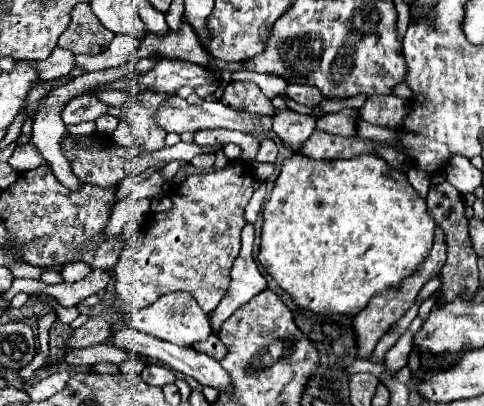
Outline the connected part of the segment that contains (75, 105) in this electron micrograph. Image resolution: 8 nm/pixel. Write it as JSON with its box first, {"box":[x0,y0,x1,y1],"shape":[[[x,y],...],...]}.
{"box":[62,94,106,126],"shape":[[[82,94],[72,98],[66,108],[62,110],[62,120],[66,126],[70,124],[78,124],[78,122],[86,122],[86,120],[96,120],[98,116],[106,114],[106,104],[100,102],[96,96],[90,94]]]}

